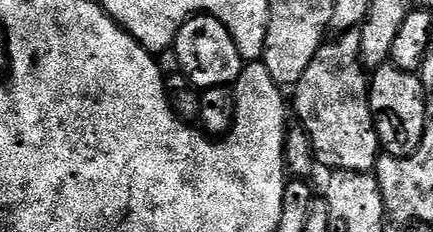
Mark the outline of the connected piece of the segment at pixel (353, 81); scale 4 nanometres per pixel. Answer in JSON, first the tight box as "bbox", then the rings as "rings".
{"bbox":[292,28,380,174],"rings":[[[360,28],[349,29],[343,33],[331,36],[316,51],[312,63],[304,67],[304,75],[300,75],[297,85],[293,86],[292,113],[298,116],[306,137],[310,140],[310,149],[314,157],[326,168],[326,171],[340,173],[373,174],[374,166],[378,164],[380,146],[378,132],[374,126],[374,116],[370,110],[370,86],[368,73],[362,64],[360,51]]]}

